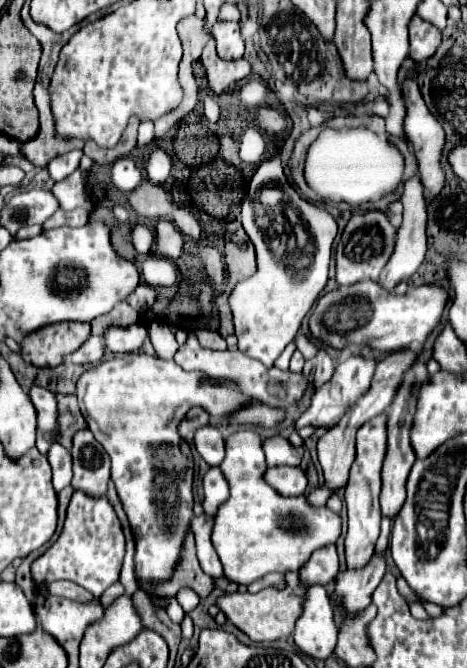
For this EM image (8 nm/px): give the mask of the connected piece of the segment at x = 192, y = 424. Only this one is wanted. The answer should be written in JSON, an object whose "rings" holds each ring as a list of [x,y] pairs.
{"rings":[[[193,407],[193,409],[189,409],[189,413],[185,415],[185,419],[181,421],[181,425],[179,425],[179,433],[183,435],[183,437],[189,437],[191,433],[195,433],[201,425],[207,425],[211,419],[209,419],[209,415],[207,415],[207,411],[205,409],[201,409],[201,407]]]}

